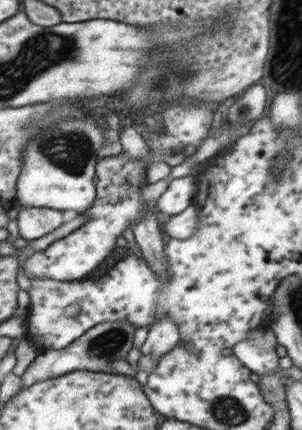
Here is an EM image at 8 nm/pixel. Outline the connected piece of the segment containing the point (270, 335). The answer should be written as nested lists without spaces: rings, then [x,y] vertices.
[[[268,325],[252,328],[247,336],[232,346],[233,355],[255,374],[272,374],[280,370],[277,355],[278,340]]]

